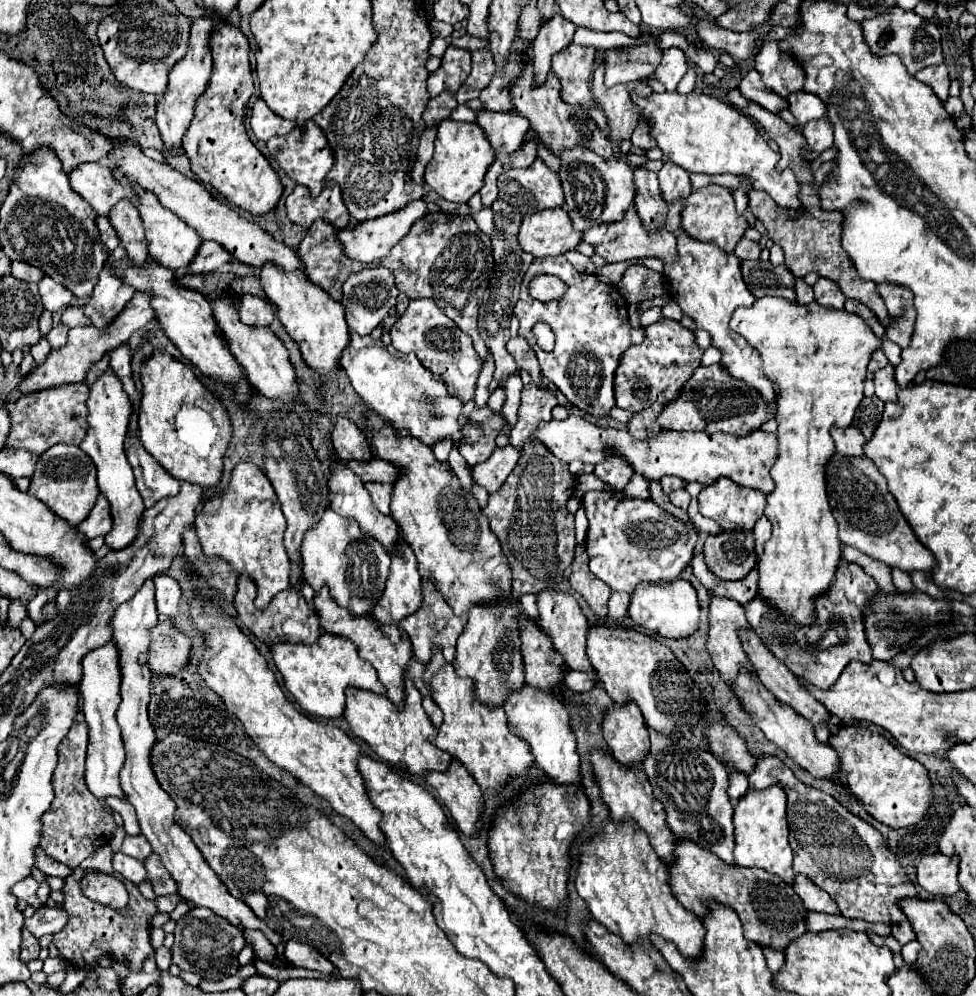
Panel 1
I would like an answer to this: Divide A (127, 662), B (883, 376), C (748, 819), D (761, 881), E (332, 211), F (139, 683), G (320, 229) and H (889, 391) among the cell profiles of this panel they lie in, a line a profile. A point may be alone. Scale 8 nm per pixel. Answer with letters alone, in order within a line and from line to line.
A F
B H
C
D
E
G

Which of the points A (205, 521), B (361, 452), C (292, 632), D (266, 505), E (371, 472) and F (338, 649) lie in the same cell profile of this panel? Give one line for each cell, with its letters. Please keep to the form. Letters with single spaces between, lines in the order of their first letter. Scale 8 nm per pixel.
A D
B
C
E
F

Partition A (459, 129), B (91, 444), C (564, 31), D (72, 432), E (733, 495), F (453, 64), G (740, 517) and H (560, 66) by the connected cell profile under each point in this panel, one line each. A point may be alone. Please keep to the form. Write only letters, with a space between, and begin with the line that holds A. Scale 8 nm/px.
A
B
C
D
E G
F
H

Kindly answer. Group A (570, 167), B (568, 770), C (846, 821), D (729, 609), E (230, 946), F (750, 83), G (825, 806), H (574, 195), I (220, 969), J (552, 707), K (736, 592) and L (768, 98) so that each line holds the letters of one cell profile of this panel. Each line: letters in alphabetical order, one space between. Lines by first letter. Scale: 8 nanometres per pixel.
A H
B J
C G
D
E I
F L
K

